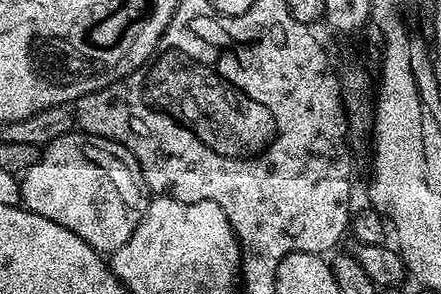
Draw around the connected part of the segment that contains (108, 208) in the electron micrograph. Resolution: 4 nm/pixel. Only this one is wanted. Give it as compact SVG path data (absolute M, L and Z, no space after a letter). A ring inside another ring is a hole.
M72 131L49 142L40 152L37 163L33 163L33 167L22 174L19 190L22 208L73 231L73 235L85 239L89 247L104 255L115 253L117 247L124 245L129 235L133 235L148 203L148 198L143 197L143 175L135 156L121 143L94 137L82 131Z

